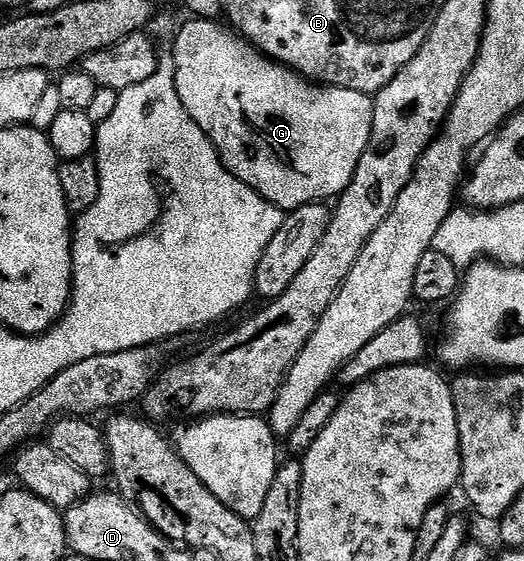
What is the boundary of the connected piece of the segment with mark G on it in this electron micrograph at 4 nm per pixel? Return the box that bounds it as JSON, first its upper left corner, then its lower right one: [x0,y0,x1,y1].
[171,20,373,212]

